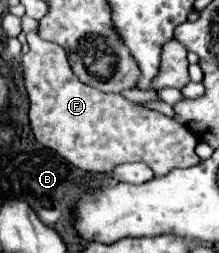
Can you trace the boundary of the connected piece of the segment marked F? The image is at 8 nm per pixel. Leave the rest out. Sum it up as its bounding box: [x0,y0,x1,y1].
[23,31,201,177]

